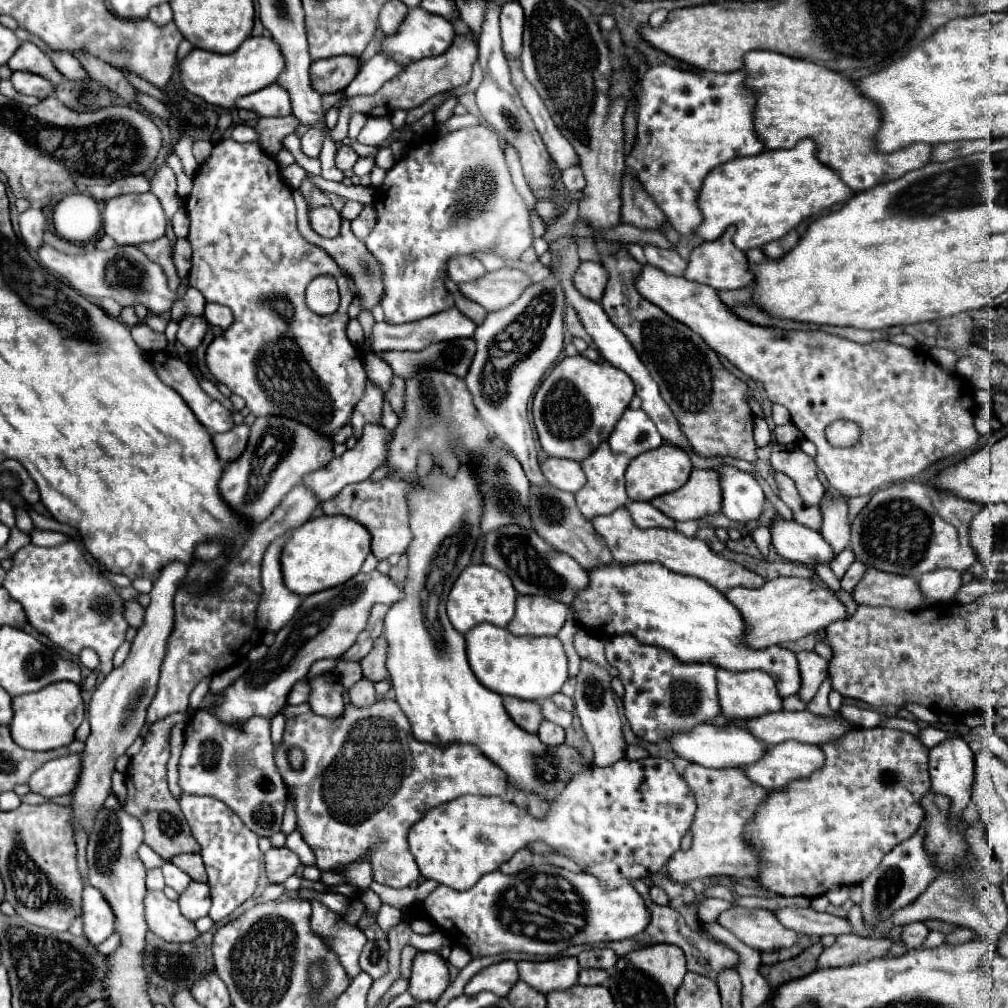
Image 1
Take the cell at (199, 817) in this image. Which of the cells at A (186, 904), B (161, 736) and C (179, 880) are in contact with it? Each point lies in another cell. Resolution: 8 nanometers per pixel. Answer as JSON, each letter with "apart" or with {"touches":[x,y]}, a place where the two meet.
{"A":{"touches":[210,898]},"B":{"touches":[194,839]},"C":"apart"}

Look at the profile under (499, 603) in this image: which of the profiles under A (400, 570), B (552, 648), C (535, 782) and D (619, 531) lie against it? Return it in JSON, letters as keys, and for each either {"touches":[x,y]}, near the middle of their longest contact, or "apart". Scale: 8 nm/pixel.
{"A":"apart","B":{"touches":[488,623]},"C":{"touches":[446,602]},"D":"apart"}

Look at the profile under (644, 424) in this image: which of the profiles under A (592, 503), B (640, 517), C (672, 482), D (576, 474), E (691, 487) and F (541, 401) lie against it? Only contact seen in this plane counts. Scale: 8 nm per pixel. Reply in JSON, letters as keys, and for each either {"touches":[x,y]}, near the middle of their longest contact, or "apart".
{"A":{"touches":[617,452]},"B":"apart","C":{"touches":[648,450]},"D":"apart","E":"apart","F":{"touches":[616,423]}}

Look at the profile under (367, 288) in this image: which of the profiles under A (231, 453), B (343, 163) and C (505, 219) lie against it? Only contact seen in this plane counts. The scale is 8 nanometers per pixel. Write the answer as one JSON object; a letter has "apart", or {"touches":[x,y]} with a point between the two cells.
{"A":"apart","B":"apart","C":{"touches":[379,266]}}

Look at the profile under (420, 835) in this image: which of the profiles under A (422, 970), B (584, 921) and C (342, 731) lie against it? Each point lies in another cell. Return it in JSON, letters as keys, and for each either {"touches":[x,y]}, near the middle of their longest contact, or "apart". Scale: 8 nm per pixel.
{"A":"apart","B":{"touches":[469,887]},"C":{"touches":[434,808]}}

